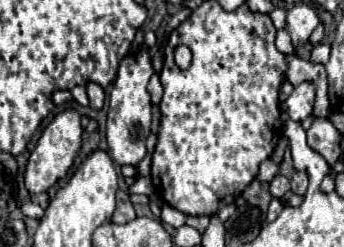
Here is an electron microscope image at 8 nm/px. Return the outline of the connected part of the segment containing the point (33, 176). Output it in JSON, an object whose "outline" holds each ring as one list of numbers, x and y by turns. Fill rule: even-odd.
{"outline":[[74,108,62,110,54,116,54,120,42,130,36,148,32,150,28,164,26,164,26,172,24,172,24,184,28,188,30,194,42,194,46,192,50,186,54,186,60,178,66,176,68,168,72,166,78,150,80,150,80,142,82,142,82,126,80,126,80,114]]}

